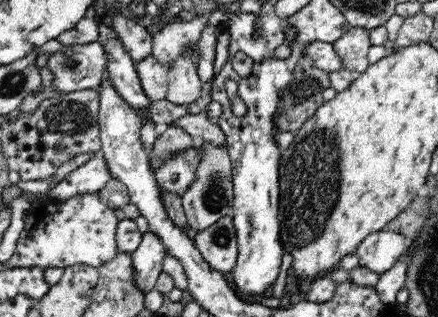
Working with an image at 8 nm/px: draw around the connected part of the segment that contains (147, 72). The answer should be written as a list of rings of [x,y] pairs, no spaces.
[[[153,54],[137,63],[136,71],[147,99],[159,101],[166,99],[169,83],[169,67],[159,63]]]

